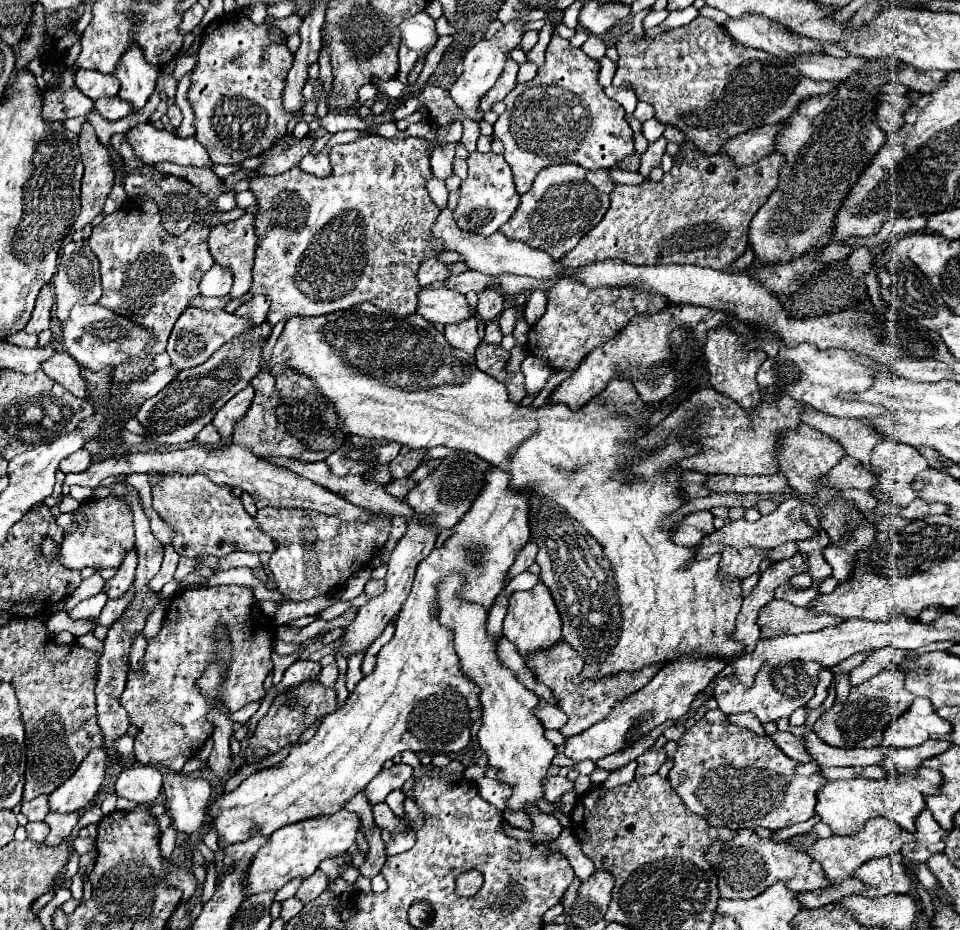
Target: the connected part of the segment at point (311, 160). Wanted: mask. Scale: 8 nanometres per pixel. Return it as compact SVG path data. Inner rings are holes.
M334 134L328 141L326 146L318 152L318 154L306 154L302 160L300 160L300 168L308 174L314 174L318 178L326 178L328 174L332 174L332 166L330 166L330 150L336 145L343 143L344 137L340 134Z

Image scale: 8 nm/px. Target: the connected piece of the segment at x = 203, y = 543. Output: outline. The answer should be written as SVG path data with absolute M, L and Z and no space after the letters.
M150 476L150 484L152 484L152 498L154 498L154 510L160 514L162 520L166 520L170 524L170 528L174 530L174 538L172 538L172 546L180 556L218 556L224 558L230 552L242 550L242 552L274 552L274 542L272 538L268 538L268 534L264 534L258 526L256 520L244 510L242 500L238 496L232 494L232 490L228 486L216 486L212 480L208 480L206 476Z

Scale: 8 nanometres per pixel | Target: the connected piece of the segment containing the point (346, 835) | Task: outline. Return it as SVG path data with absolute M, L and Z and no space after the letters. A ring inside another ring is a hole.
M342 808L340 812L336 812L332 816L308 818L304 822L288 824L288 826L276 830L268 838L268 844L256 852L256 856L248 868L246 894L252 896L252 894L264 892L264 890L280 890L292 878L298 878L298 876L308 878L322 860L346 854L348 848L356 842L356 834L358 834L360 826L362 826L360 816L356 812L348 812Z

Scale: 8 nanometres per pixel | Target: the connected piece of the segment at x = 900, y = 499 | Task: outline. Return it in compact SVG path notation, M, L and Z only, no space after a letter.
M882 442L872 448L872 456L866 462L868 464L863 467L880 478L876 490L880 490L880 494L888 494L882 504L892 502L896 508L906 508L916 498L912 480L920 470L928 468L926 458L916 448L898 442Z

